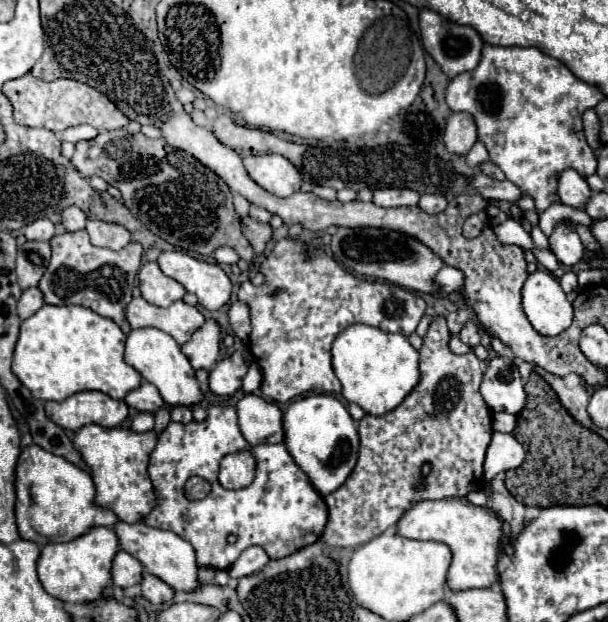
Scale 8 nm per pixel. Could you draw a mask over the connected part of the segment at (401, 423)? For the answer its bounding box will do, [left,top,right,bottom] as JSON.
[321,316,493,548]

